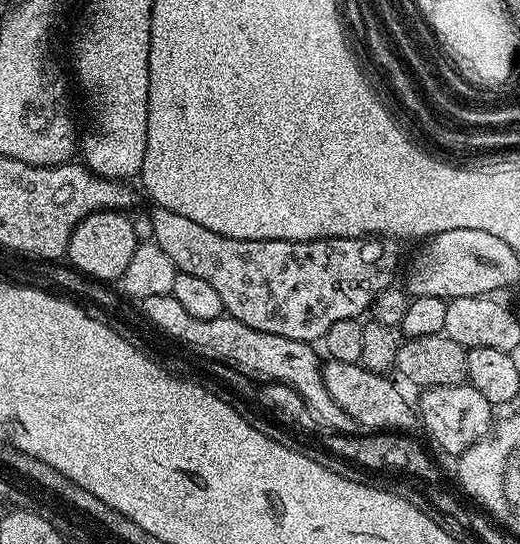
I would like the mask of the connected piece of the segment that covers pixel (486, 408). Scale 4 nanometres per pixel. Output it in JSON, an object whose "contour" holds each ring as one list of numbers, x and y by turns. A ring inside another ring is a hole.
{"contour":[[467,384,462,386,429,386,421,389,420,406,418,402,418,422,428,433,427,441,433,447,441,446,451,456,466,452,478,440,487,438,493,425,494,407,478,392,478,388]]}

